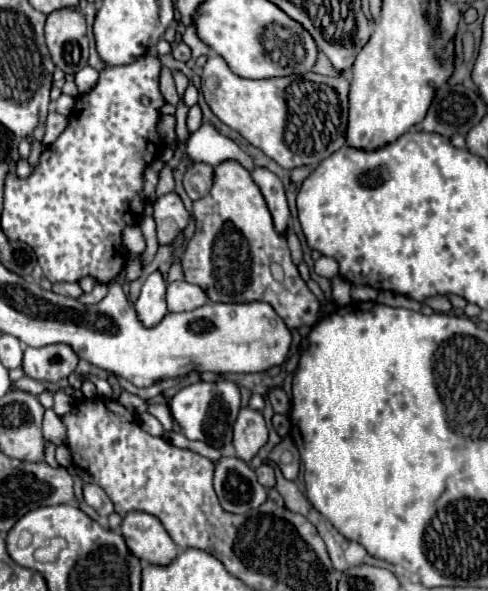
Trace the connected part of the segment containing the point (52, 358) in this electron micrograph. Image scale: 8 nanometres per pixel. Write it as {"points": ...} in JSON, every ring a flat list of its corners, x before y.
{"points":[[49,344,43,348,25,348,23,370,33,380,57,382,67,378,79,364,79,356,67,344]]}

